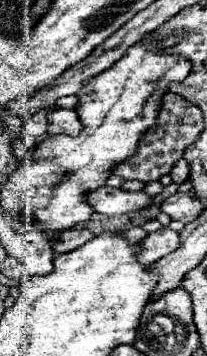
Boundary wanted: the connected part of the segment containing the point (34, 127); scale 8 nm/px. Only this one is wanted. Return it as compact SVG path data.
M43 109L41 113L35 113L31 119L23 123L21 135L31 135L31 137L45 137L47 135L47 113L49 109Z

